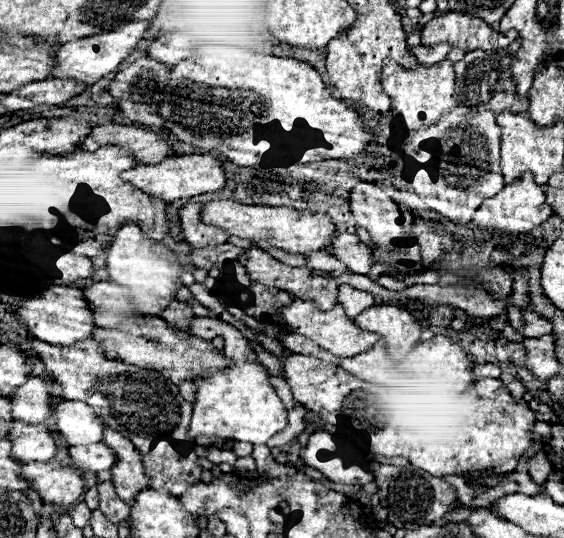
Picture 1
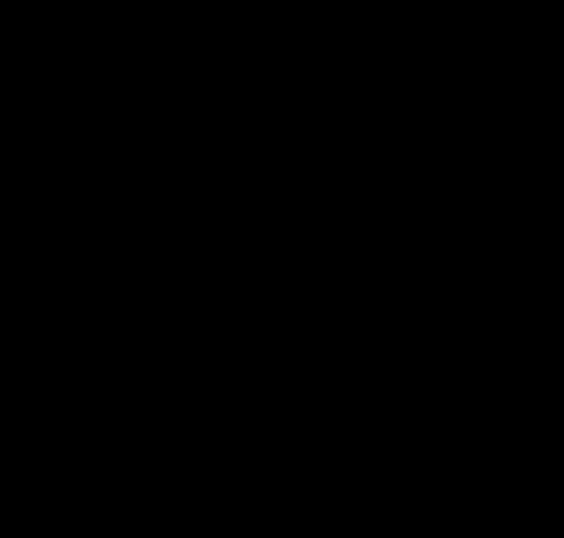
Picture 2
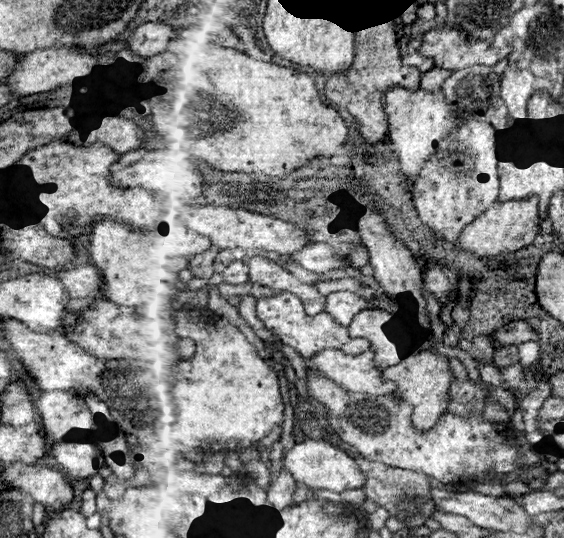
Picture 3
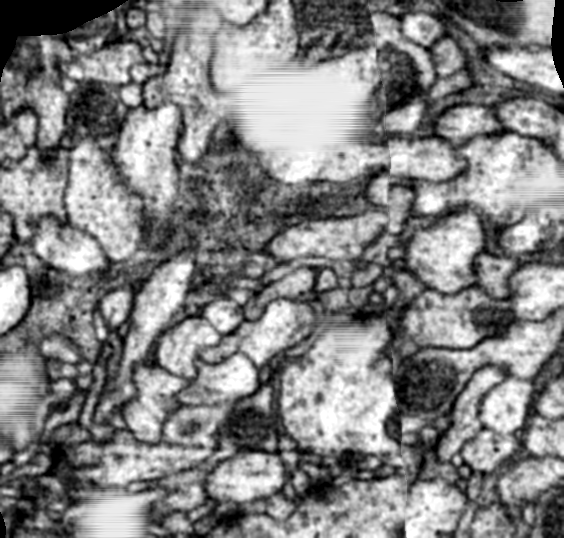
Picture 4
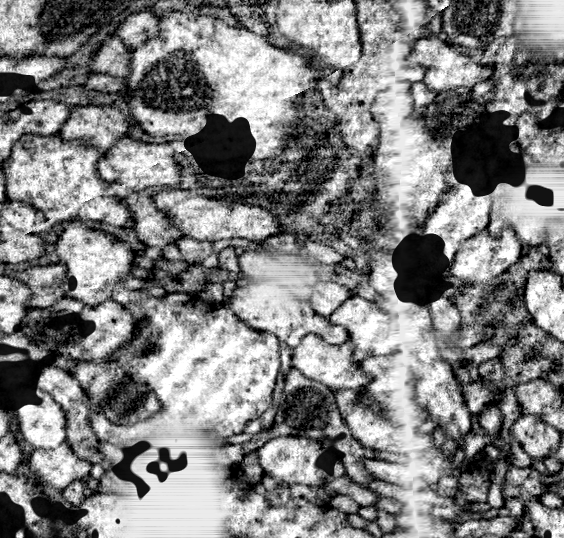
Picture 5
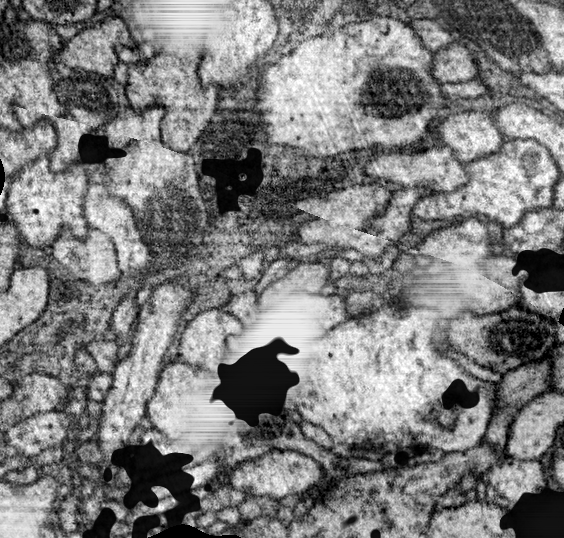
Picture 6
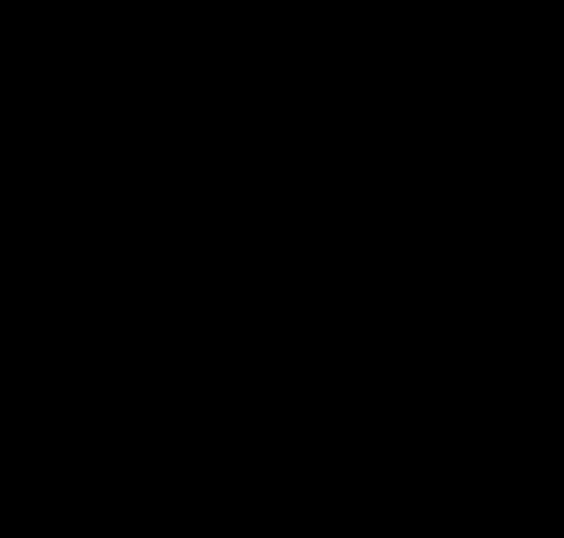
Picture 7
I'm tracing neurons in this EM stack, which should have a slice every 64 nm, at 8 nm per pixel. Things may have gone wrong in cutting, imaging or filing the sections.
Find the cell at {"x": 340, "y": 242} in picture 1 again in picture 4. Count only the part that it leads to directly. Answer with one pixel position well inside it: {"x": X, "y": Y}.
{"x": 256, "y": 264}

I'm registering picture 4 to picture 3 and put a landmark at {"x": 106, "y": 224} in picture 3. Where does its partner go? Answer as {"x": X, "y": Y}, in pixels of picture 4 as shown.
{"x": 457, "y": 215}

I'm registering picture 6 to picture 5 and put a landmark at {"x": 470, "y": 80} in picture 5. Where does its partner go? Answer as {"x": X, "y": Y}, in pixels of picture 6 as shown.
{"x": 68, "y": 59}

